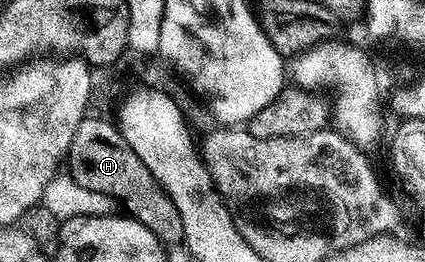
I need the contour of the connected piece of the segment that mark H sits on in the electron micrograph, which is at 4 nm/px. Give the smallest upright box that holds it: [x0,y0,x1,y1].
[68,114,184,246]

